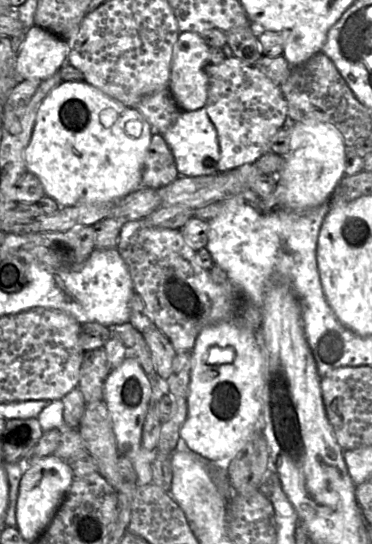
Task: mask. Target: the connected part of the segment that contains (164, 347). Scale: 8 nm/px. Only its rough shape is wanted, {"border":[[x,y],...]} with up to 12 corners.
{"border":[[155,326],[143,333],[158,377],[167,380],[177,353]]}

